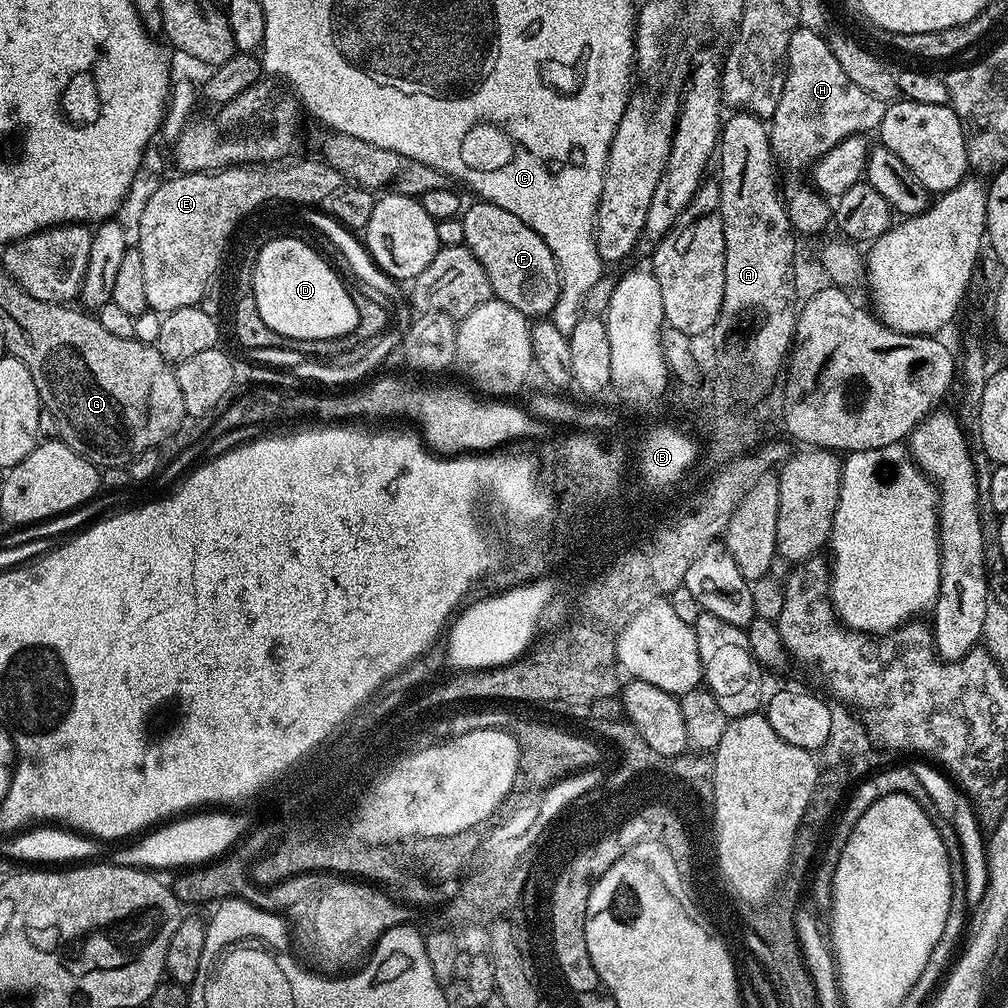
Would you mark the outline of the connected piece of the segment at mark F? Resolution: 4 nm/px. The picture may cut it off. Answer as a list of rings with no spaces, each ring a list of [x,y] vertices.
[[[477,202],[463,209],[462,221],[465,228],[463,247],[469,248],[482,266],[482,270],[488,279],[488,287],[491,295],[497,300],[509,304],[514,310],[518,310],[527,318],[551,317],[554,306],[560,300],[562,283],[560,280],[560,268],[556,265],[554,254],[550,246],[522,218],[514,218],[510,210],[502,210],[502,206]]]

